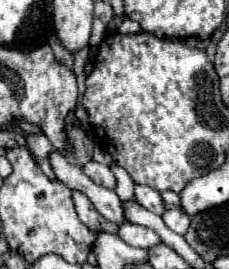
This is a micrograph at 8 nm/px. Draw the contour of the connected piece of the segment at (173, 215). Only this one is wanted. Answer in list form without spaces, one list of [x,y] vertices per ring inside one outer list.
[[[171,208],[171,210],[165,210],[163,214],[163,222],[177,234],[185,234],[189,224],[191,224],[191,216],[185,214],[181,208]]]

